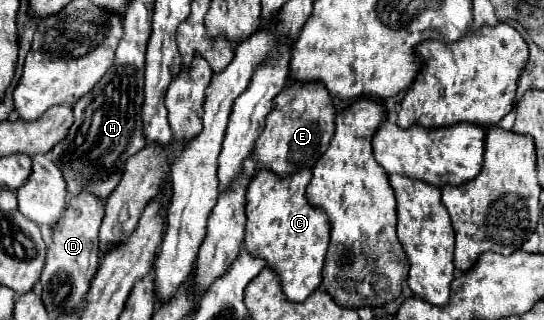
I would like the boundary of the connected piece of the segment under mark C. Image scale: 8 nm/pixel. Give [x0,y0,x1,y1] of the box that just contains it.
[243,167,329,301]

